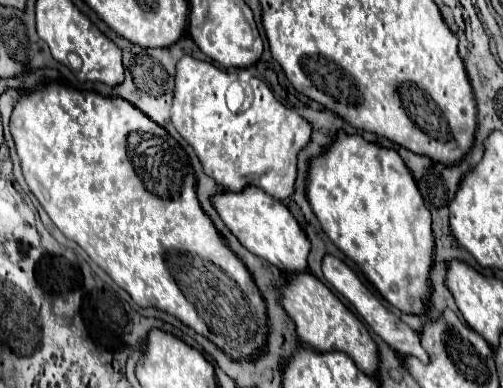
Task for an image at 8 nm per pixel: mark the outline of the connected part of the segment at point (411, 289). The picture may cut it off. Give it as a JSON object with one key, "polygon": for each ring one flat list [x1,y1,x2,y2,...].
{"polygon":[[338,132,336,140,322,156,310,160,308,168,308,202,326,232,326,236,366,274,372,286,394,308,408,314,422,314,428,304,428,272,432,268,432,220,424,200,396,150,366,142,362,136]]}

